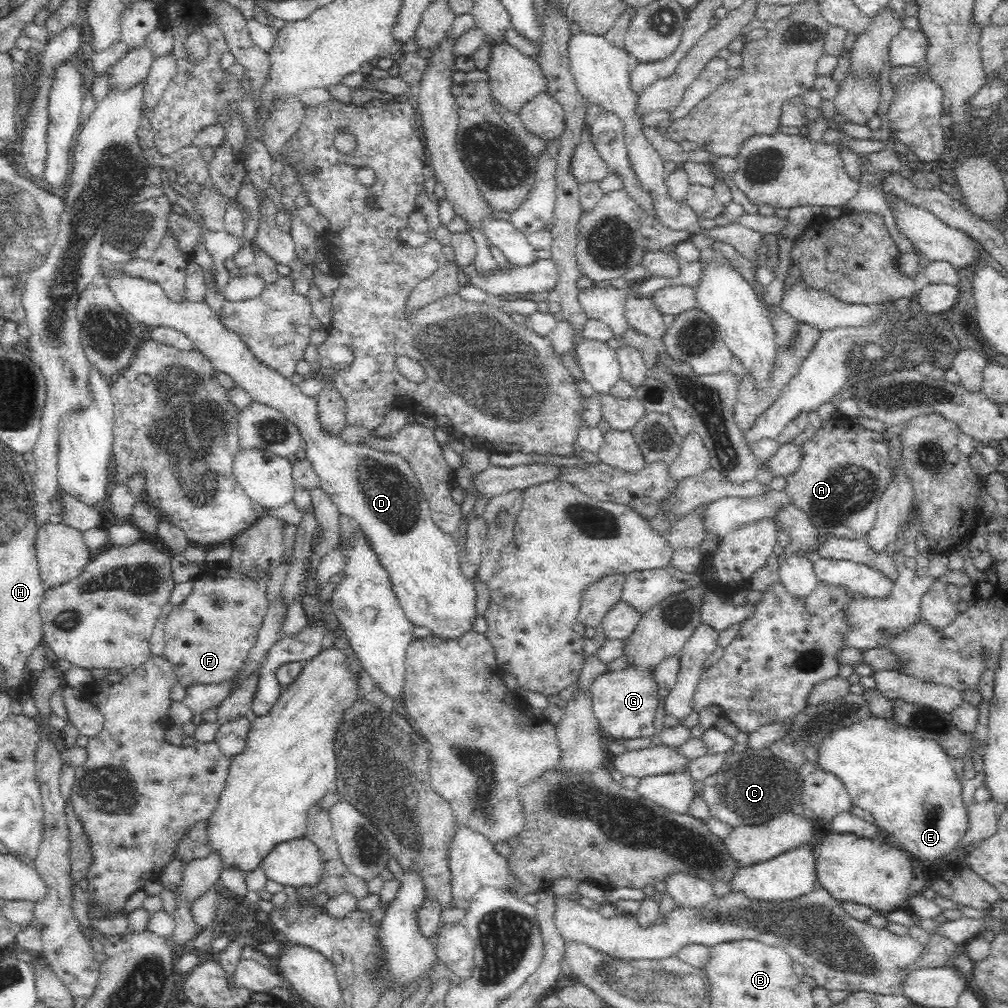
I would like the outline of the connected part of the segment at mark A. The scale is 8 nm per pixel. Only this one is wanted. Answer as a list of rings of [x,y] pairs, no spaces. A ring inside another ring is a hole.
[[[835,398],[833,400],[833,404],[835,408],[833,415],[828,420],[824,420],[822,422],[821,428],[815,432],[814,436],[812,436],[810,440],[802,444],[802,462],[800,462],[800,466],[798,466],[796,472],[786,476],[787,482],[785,491],[788,495],[792,496],[792,499],[794,499],[794,505],[800,508],[800,510],[803,510],[808,517],[810,517],[810,520],[814,523],[814,525],[816,525],[816,527],[820,527],[820,529],[828,531],[838,537],[849,539],[863,538],[873,526],[876,516],[876,507],[879,503],[880,496],[884,494],[884,490],[886,490],[888,482],[891,481],[890,476],[892,476],[892,471],[890,471],[890,464],[888,462],[889,448],[882,437],[882,433],[866,429],[866,427],[860,425],[860,423],[856,420],[844,415],[843,412],[840,412],[839,398]]]

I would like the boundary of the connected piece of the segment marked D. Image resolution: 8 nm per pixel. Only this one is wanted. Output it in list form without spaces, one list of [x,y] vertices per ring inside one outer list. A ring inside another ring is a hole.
[[[129,276],[106,278],[118,304],[132,315],[142,326],[173,328],[183,332],[193,348],[202,353],[212,364],[217,374],[229,376],[240,390],[244,390],[253,402],[264,404],[270,408],[282,411],[287,420],[295,424],[302,435],[301,456],[310,461],[320,479],[322,490],[336,503],[342,514],[358,522],[360,528],[368,535],[380,563],[389,573],[393,592],[400,603],[406,619],[412,626],[428,628],[434,637],[444,640],[458,640],[472,631],[476,617],[475,584],[467,580],[459,566],[458,542],[456,536],[445,535],[434,523],[431,517],[429,502],[421,489],[410,465],[399,456],[385,455],[361,444],[344,444],[339,436],[328,436],[321,432],[317,419],[317,402],[315,397],[302,393],[298,385],[290,379],[280,376],[271,368],[265,367],[248,351],[245,342],[240,337],[222,326],[217,313],[212,311],[206,302],[176,304],[165,297],[164,291],[156,283]]]

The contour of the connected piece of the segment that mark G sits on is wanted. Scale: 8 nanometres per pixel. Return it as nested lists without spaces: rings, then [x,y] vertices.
[[[701,582],[697,586],[685,589],[683,592],[678,592],[671,597],[664,598],[658,602],[648,612],[644,612],[636,631],[626,639],[623,655],[626,656],[627,665],[623,669],[609,671],[608,674],[602,674],[600,678],[590,686],[591,698],[594,715],[598,719],[600,728],[603,733],[612,736],[612,738],[622,738],[630,740],[630,738],[651,738],[652,734],[656,732],[654,728],[654,718],[656,716],[656,707],[659,705],[659,685],[654,676],[654,667],[667,656],[680,652],[681,648],[686,644],[696,632],[696,630],[703,624],[701,613],[705,604],[705,597],[710,593],[715,592],[718,599],[724,603],[732,603],[734,591],[729,589],[722,590],[714,589],[710,584]]]

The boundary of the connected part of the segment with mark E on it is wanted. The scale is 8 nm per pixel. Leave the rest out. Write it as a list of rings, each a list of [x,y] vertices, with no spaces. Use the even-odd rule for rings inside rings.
[[[870,715],[868,718],[863,718],[855,723],[850,723],[842,727],[831,730],[816,746],[816,758],[818,758],[818,764],[816,765],[821,771],[829,772],[833,774],[850,795],[852,804],[870,812],[874,817],[876,826],[890,839],[889,842],[900,847],[907,852],[916,862],[928,863],[936,858],[942,858],[946,855],[956,853],[958,841],[966,834],[969,828],[969,819],[966,813],[967,808],[964,806],[961,800],[961,787],[962,783],[956,776],[956,771],[952,767],[949,756],[944,752],[942,746],[940,746],[935,740],[925,738],[917,730],[908,728],[898,724],[896,721],[880,718],[874,715]]]

